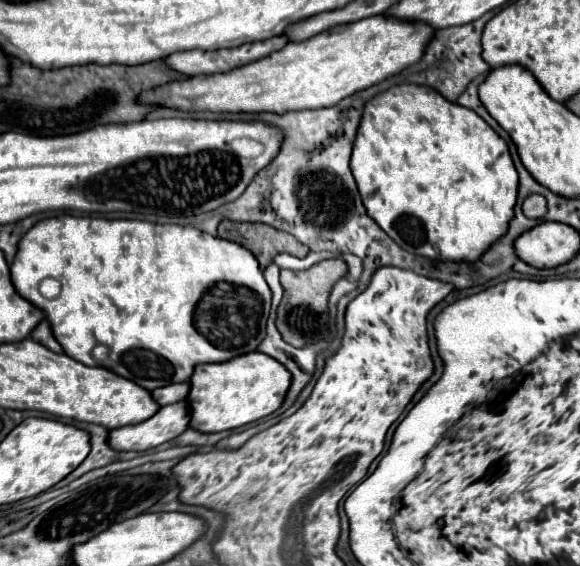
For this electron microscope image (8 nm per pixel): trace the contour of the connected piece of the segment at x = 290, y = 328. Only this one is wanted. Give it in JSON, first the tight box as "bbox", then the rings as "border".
{"bbox":[276,258,348,348],"border":[[[340,258],[322,260],[304,272],[292,272],[292,270],[280,272],[280,282],[284,286],[284,298],[278,306],[276,328],[288,344],[292,344],[294,348],[304,348],[304,346],[316,344],[324,336],[328,336],[328,332],[330,332],[328,330],[328,296],[330,296],[334,284],[346,272],[348,272],[348,266]]]}

